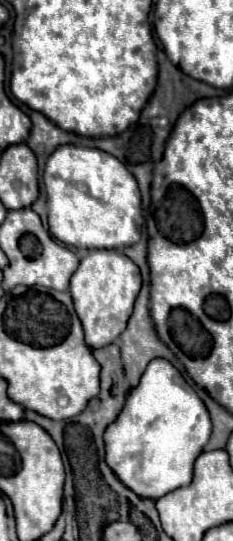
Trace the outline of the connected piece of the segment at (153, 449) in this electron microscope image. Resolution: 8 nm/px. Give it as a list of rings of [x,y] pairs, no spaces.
[[[154,359],[138,387],[130,391],[118,419],[104,433],[106,463],[136,495],[160,499],[178,487],[190,485],[194,461],[210,439],[210,431],[210,415],[194,389],[186,385],[170,361]]]

